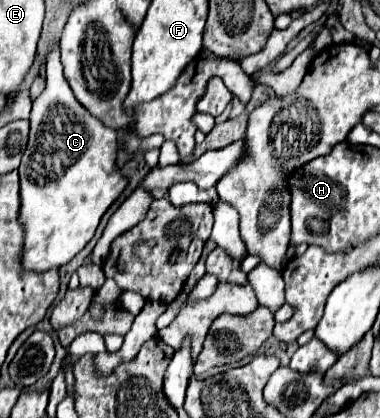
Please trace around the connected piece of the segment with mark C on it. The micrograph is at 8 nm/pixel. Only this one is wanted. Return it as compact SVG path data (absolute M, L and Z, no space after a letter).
M59 44L47 54L47 86L33 100L29 116L29 142L27 150L21 156L19 178L21 178L21 212L19 220L25 226L25 246L23 246L23 266L33 272L45 272L49 268L59 268L67 264L85 244L95 236L101 216L109 206L123 194L127 178L117 168L117 150L119 138L113 128L103 126L93 118L69 90L69 84L63 78L59 62Z

